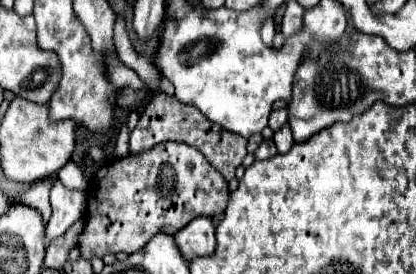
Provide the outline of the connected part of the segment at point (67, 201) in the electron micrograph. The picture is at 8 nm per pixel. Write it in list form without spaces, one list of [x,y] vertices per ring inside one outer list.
[[[55,183],[51,191],[51,207],[53,215],[47,223],[47,241],[61,237],[75,221],[81,219],[81,203],[85,201],[85,193],[69,191],[63,183]]]

